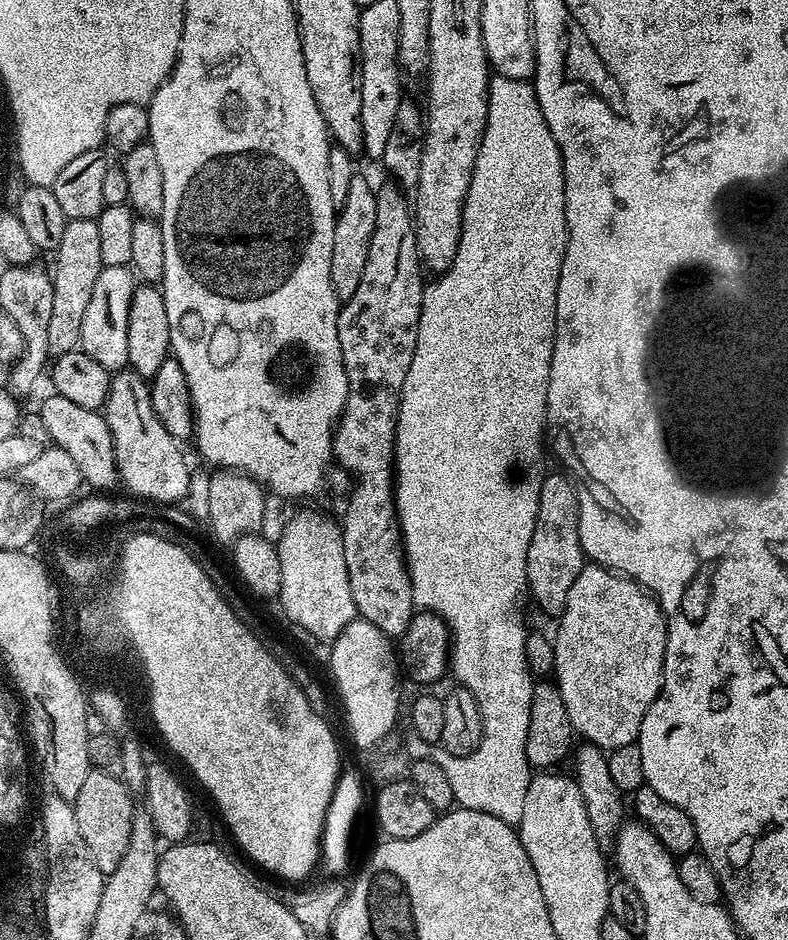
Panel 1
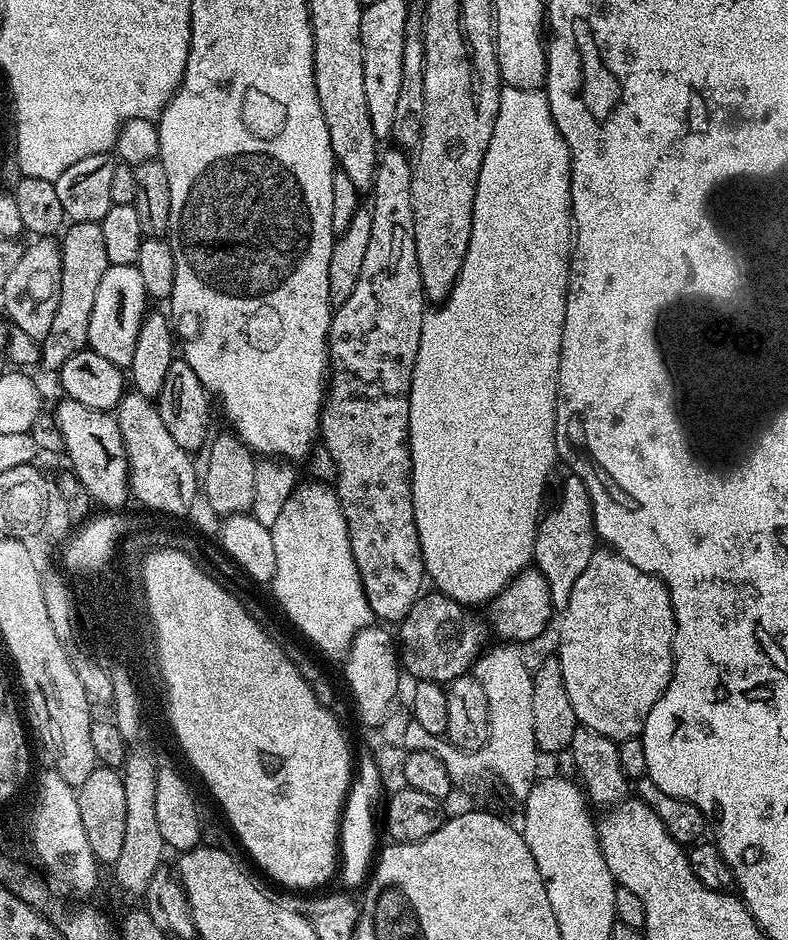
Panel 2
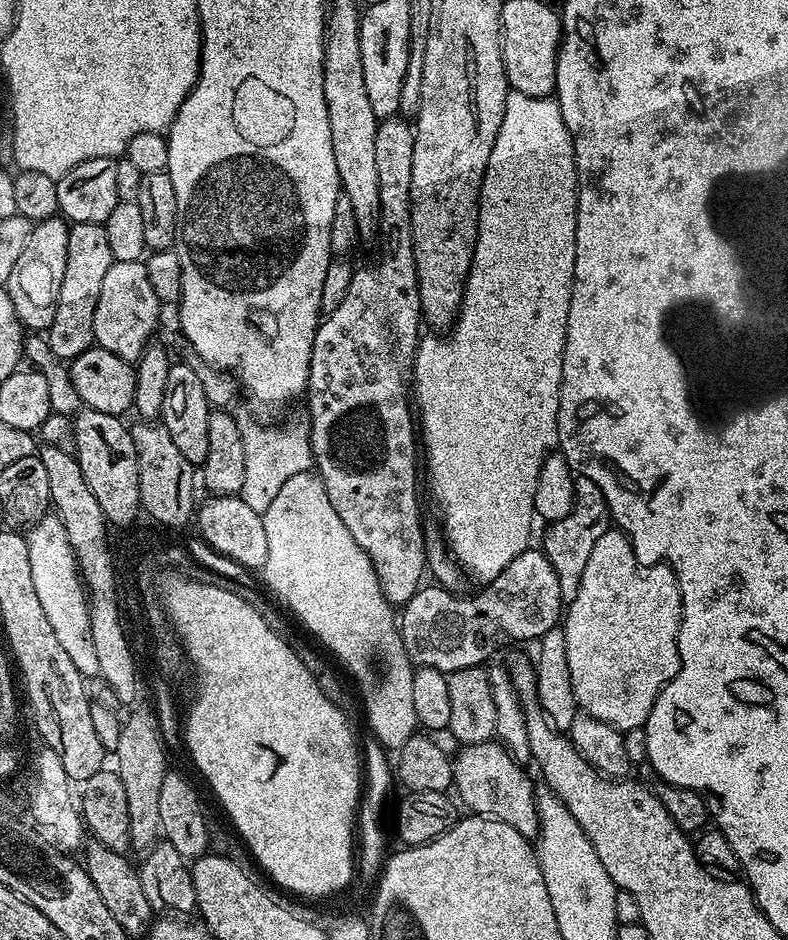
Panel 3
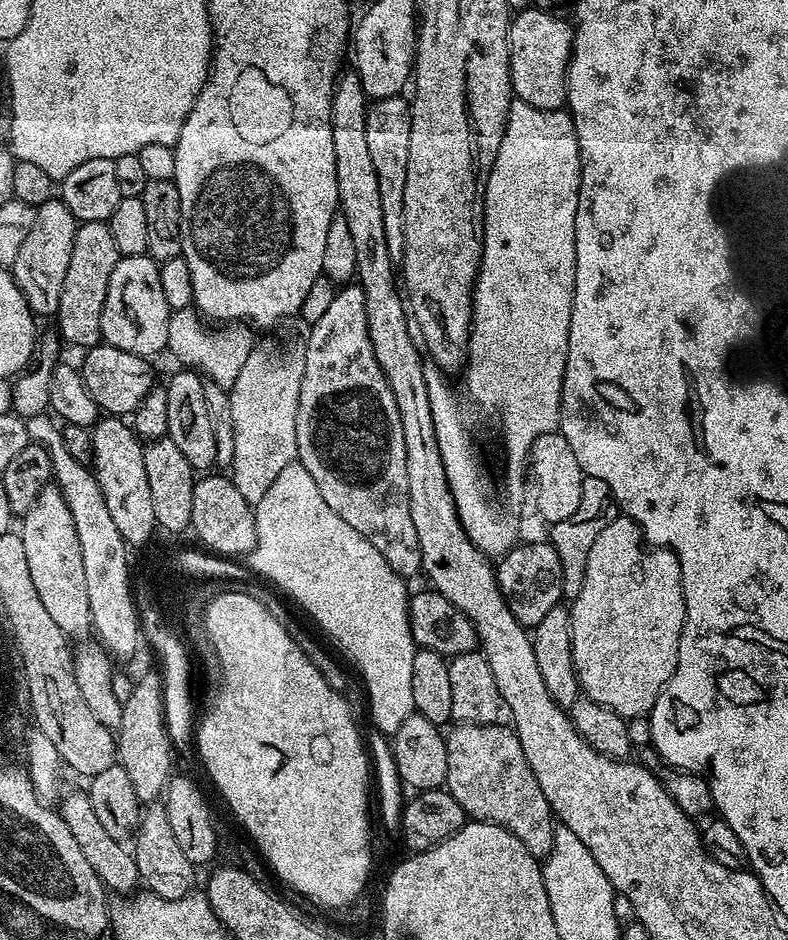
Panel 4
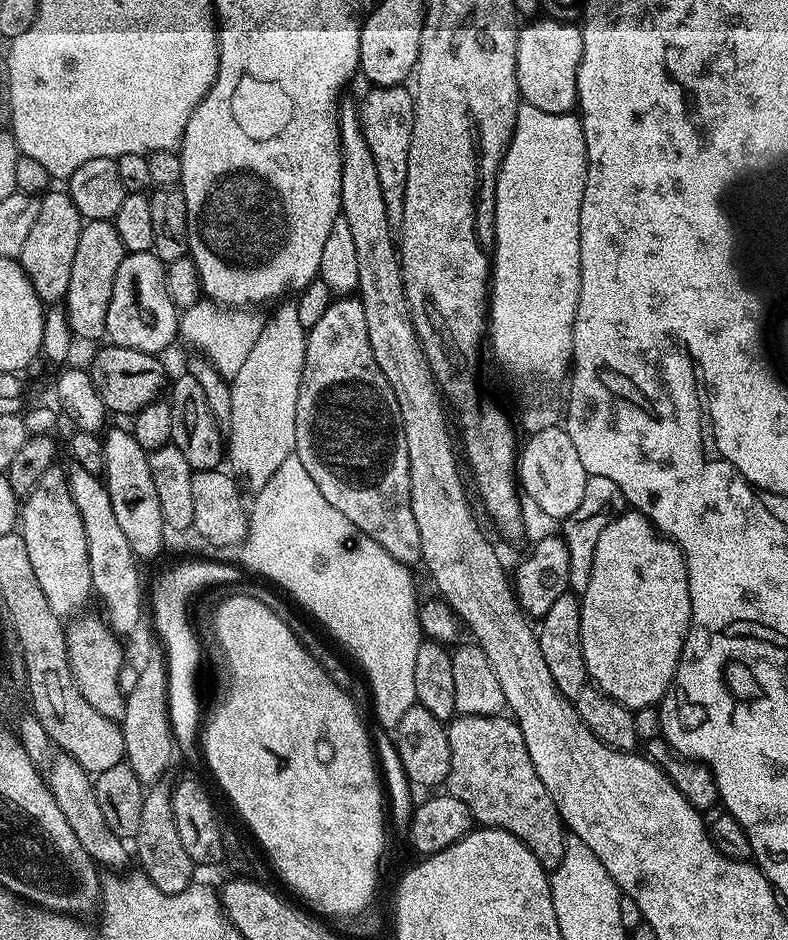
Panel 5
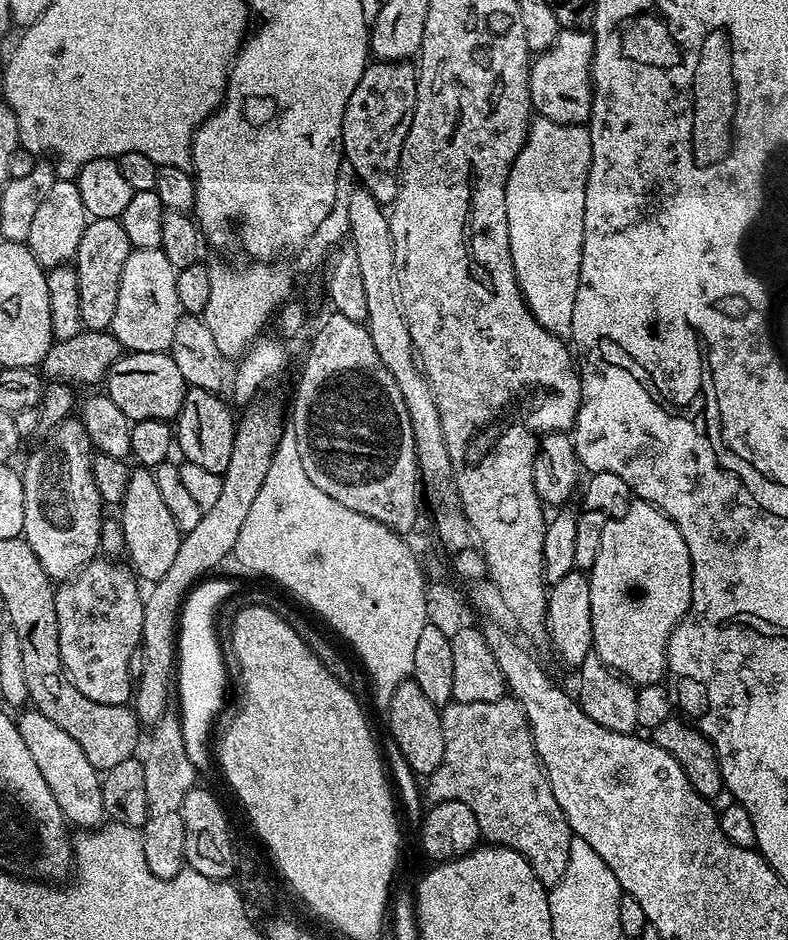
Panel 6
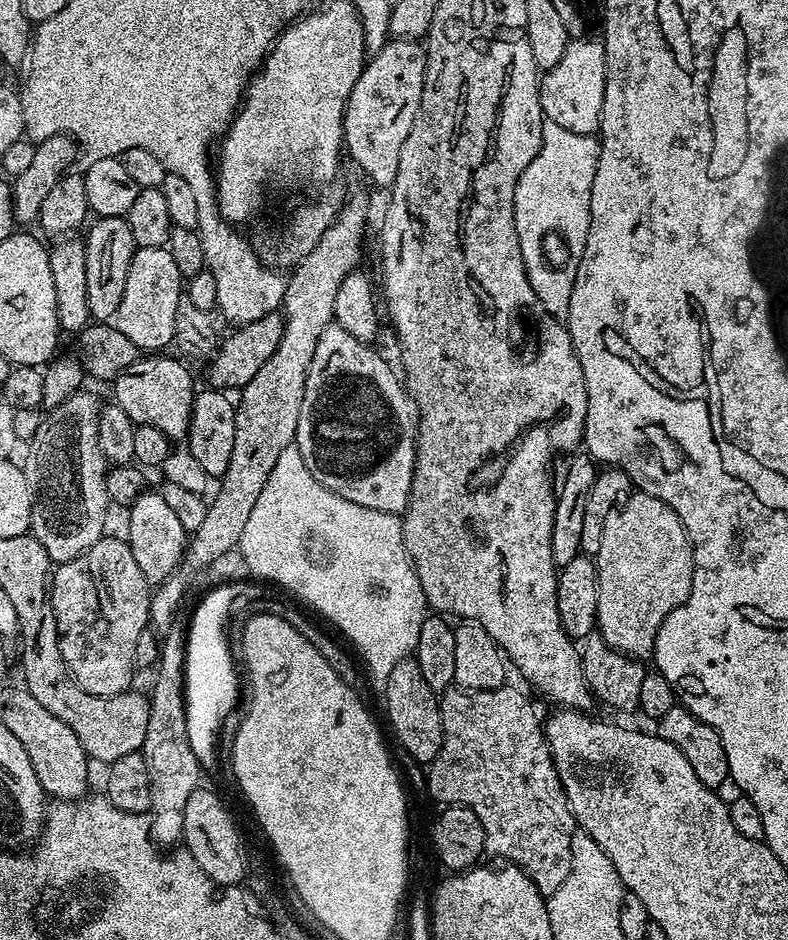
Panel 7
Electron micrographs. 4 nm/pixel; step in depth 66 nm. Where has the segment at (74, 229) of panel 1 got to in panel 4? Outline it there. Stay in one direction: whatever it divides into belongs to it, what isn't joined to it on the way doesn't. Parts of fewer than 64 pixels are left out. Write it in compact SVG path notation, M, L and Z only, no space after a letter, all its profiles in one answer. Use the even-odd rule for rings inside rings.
M105 221L77 223L74 246L70 249L70 266L66 269L66 282L62 282L62 298L54 317L54 323L57 324L55 327L65 345L73 344L79 350L87 350L101 343L102 306L106 306L106 286L110 286L110 274L114 274L114 266L120 257L118 246L114 246L114 237Z

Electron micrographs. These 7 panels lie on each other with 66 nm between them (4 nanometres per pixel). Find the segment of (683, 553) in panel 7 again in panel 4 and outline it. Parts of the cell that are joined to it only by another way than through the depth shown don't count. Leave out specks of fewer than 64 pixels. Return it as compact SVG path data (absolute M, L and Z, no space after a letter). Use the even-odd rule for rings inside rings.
M617 515L615 520L598 534L598 539L594 541L594 547L590 549L590 558L586 562L586 578L582 590L571 601L570 611L572 614L572 649L574 650L574 664L576 673L580 679L580 686L583 695L588 696L594 702L614 710L619 716L631 718L634 716L648 716L651 713L654 702L664 692L664 686L670 682L670 678L676 669L678 662L678 646L680 645L680 635L684 629L684 620L688 616L688 607L684 601L684 591L682 590L682 570L676 557L676 553L668 548L646 549L646 541L640 526L626 515Z

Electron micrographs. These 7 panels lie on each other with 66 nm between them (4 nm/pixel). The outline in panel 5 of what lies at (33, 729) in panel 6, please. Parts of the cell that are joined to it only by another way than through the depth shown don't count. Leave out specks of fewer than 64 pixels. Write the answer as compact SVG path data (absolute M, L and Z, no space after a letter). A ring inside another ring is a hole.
M65 754L53 755L47 768L48 789L54 794L54 802L58 802L58 810L62 810L66 822L70 822L70 830L74 830L78 842L82 842L82 850L86 850L86 854L99 865L125 865L127 863L125 841L113 834L110 826L106 826L106 817L102 815L102 809L98 807L96 786L90 773L80 766L72 756Z

